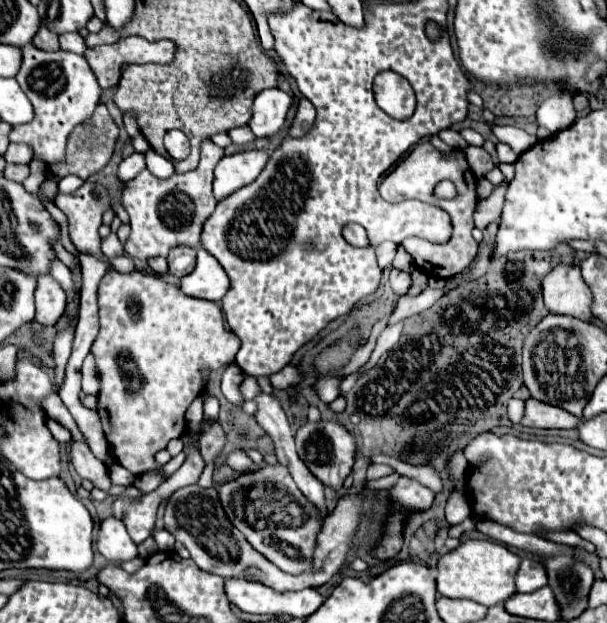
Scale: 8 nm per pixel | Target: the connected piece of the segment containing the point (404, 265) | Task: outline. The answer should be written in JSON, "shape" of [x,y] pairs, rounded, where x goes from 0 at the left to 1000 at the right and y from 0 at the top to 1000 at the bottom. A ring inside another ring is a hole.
{"shape":[[[661,392],[654,395],[652,413],[647,417],[646,427],[672,438],[679,438],[685,432],[677,411]]]}

